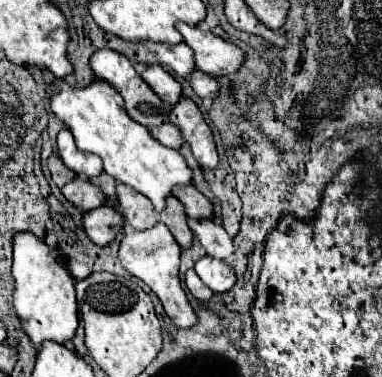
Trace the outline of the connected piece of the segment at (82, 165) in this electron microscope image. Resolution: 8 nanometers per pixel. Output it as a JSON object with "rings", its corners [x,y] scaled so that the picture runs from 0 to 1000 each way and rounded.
{"rings":[[[170,340],[149,355],[149,398],[154,398],[154,414],[160,414],[165,435],[181,451],[191,451],[207,472],[243,477],[243,472],[270,462],[264,419],[254,419],[243,408],[228,408],[228,403],[207,403],[196,377],[191,377],[191,361]]]}

